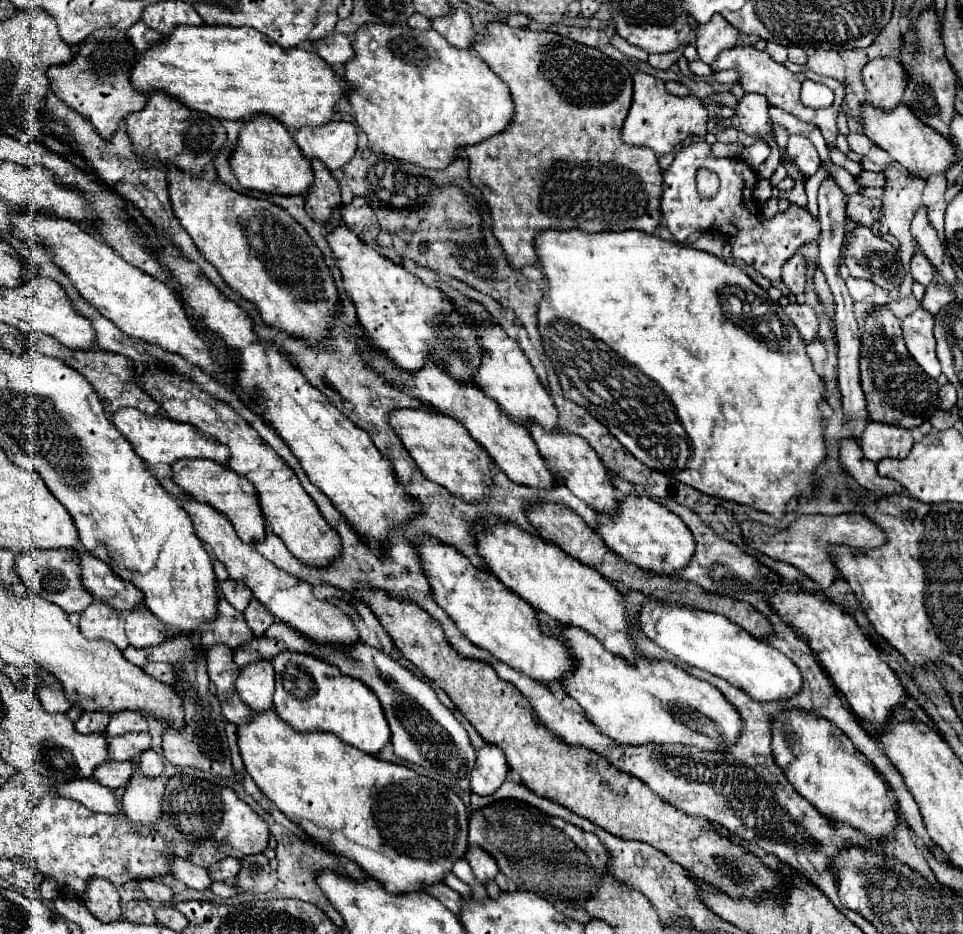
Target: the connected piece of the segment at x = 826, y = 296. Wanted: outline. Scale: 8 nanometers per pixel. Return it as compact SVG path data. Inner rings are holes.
M817 266L817 272L815 272L815 288L817 288L817 294L819 294L821 302L827 306L829 316L833 318L833 314L835 314L833 294L831 294L831 290L829 290L829 286L827 286L827 282L825 282L825 276L823 276L823 272L821 272L821 268L819 268L819 266Z

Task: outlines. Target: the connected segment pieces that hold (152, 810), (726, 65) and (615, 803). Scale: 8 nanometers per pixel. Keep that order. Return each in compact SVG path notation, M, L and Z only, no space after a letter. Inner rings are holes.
M139 760L135 762L135 770L131 776L131 782L125 786L125 794L121 798L125 814L139 824L155 824L161 818L161 798L165 784L157 778L147 778L141 768Z
M735 46L735 48L731 48L731 50L723 50L723 52L719 54L717 62L711 64L711 66L713 66L715 72L719 72L719 70L729 70L729 68L739 70L739 72L741 72L741 86L743 86L745 92L759 92L759 94L763 94L763 96L767 98L769 106L783 108L785 112L797 116L797 118L803 120L803 122L817 124L817 128L821 130L821 134L823 134L827 146L835 148L835 140L837 140L837 134L839 134L835 120L837 120L837 114L839 114L839 110L841 110L841 102L843 102L843 96L845 96L843 84L841 84L839 80L819 76L819 74L815 74L815 72L811 72L811 70L807 70L807 72L797 72L797 74L795 74L795 72L787 70L783 64L775 64L773 58L771 58L767 52L759 52L759 50L755 50L753 46ZM805 80L813 80L813 82L821 82L821 84L829 86L829 88L833 90L833 94L835 94L835 102L833 102L829 108L821 108L821 110L813 110L813 108L803 106L801 100L799 100L799 90L801 90L801 84L803 84Z
M367 584L357 586L359 598L371 608L395 648L413 662L431 682L441 686L455 708L471 722L479 736L505 752L509 768L539 796L559 802L577 816L623 838L655 846L673 862L681 864L699 884L717 888L733 898L755 898L761 892L783 894L785 882L743 846L717 834L705 818L687 816L663 802L637 778L617 772L607 760L583 746L567 746L559 736L545 730L527 698L509 682L501 680L491 664L459 656L447 642L443 628L425 610L403 598L391 598Z

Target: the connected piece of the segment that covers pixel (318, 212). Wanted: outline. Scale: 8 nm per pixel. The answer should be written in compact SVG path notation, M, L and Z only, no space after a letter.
M311 160L313 172L315 172L315 182L309 188L309 194L305 196L305 210L307 214L317 220L317 222L327 222L335 210L341 206L341 194L339 194L339 184L323 166L319 160Z

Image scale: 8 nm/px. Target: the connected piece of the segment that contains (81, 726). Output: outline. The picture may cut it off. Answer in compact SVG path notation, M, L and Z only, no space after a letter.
M83 714L77 722L75 722L75 730L81 732L81 734L91 734L91 732L97 732L93 728L93 716L91 714Z

